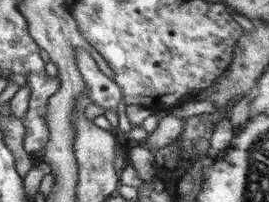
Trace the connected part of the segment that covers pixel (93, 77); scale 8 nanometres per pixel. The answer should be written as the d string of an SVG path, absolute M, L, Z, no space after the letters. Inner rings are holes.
M82 48L75 49L78 66L88 82L89 98L92 103L102 106L105 111L117 112L118 103L123 97L119 85L110 80L96 65L90 53Z

